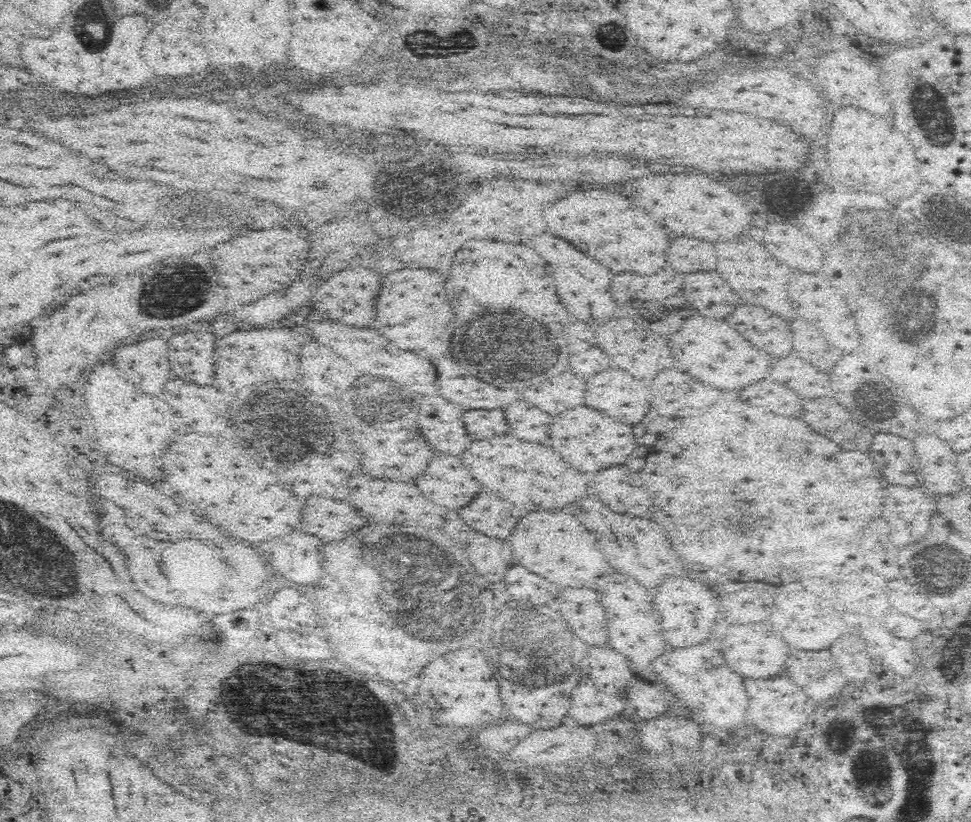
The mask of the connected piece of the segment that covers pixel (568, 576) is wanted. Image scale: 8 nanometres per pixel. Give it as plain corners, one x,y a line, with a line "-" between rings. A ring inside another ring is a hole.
566,510
523,511
510,529
506,541
513,559
560,586
590,586
598,580
604,568
608,568
608,560
604,558
596,537

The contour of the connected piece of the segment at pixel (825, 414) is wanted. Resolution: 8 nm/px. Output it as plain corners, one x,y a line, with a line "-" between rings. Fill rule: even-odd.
831,395
804,400
802,420
812,432
831,440
838,448
867,450
871,432
853,420

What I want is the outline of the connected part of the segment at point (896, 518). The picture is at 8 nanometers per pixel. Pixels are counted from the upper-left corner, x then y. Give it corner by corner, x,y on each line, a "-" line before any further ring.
896,484
884,488
882,510
882,518
886,520
888,532
897,546
908,544
926,534
934,514
932,502
924,492

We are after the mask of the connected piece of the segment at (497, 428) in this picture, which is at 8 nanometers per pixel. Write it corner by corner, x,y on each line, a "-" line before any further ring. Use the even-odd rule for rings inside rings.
461,408
461,418
464,430
470,439
488,438
507,433
507,426
500,409

